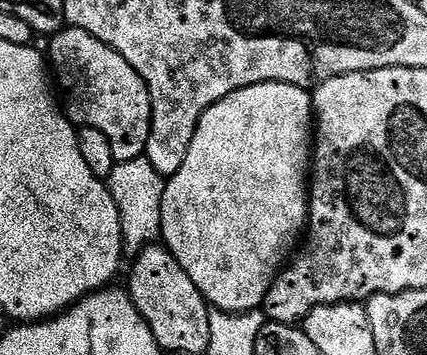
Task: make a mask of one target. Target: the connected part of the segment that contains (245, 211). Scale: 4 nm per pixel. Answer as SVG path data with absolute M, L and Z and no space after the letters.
M256 83L228 93L198 118L198 123L194 126L194 136L186 149L180 169L176 169L176 173L165 180L160 201L159 228L160 239L166 250L170 252L175 263L180 265L180 269L184 269L184 273L192 279L192 285L196 285L196 289L205 297L211 308L222 313L249 313L261 308L266 293L270 290L270 284L287 262L288 255L285 255L285 251L299 242L308 223L308 172L312 167L313 117L314 104L311 92L307 88L287 83Z

